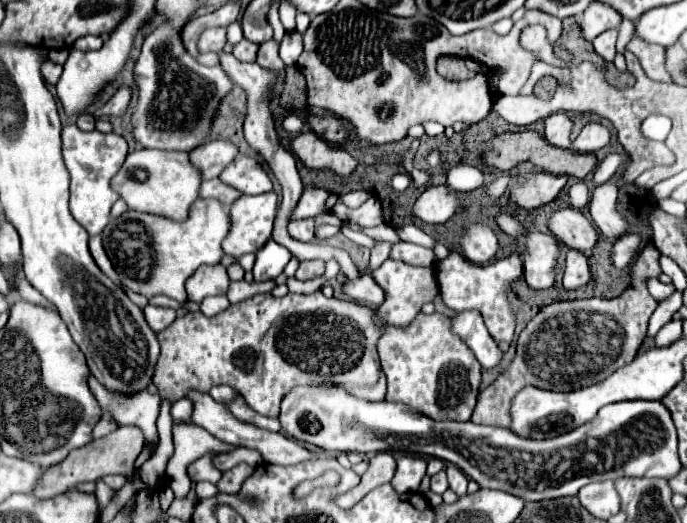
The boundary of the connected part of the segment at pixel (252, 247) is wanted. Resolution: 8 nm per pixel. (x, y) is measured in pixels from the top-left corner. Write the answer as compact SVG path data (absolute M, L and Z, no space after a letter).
M274 191L260 195L242 195L232 207L232 229L222 243L226 255L242 257L256 253L272 235L278 211L278 195Z

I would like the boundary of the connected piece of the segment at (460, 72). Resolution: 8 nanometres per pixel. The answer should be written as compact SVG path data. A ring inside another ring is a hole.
M440 57L438 59L438 73L446 79L464 79L466 65L462 59L456 59L456 57Z

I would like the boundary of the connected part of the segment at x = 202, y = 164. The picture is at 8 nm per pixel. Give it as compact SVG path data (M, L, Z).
M214 139L196 147L196 151L190 151L190 161L202 171L204 179L214 179L224 171L224 167L228 167L228 163L232 163L232 159L236 159L238 153L240 151L234 143Z

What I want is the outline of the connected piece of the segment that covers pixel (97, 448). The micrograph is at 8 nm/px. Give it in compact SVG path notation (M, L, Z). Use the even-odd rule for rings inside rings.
M120 425L116 431L108 433L106 437L90 441L88 445L72 451L62 463L48 467L42 481L38 483L38 487L34 491L34 495L40 499L48 499L48 497L54 497L54 495L68 491L70 487L78 485L78 483L96 481L96 479L102 479L104 475L110 475L110 473L124 473L130 479L132 477L132 465L134 465L136 457L140 455L144 443L146 443L146 439L138 427Z

